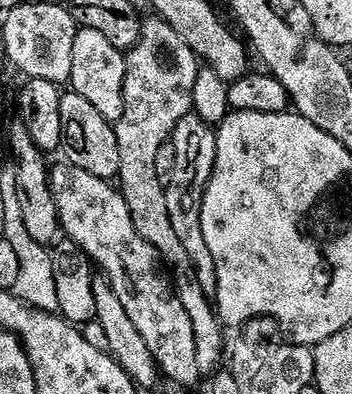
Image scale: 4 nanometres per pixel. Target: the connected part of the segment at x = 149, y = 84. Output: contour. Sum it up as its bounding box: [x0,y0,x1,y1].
[114,17,228,377]

